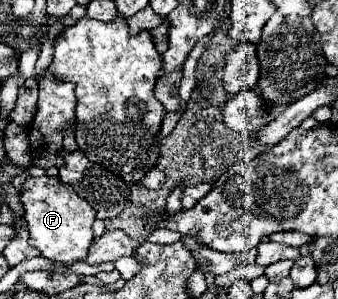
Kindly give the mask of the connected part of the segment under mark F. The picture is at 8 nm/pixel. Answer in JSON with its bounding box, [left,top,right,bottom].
[20,175,96,263]

